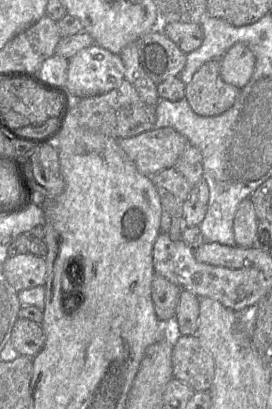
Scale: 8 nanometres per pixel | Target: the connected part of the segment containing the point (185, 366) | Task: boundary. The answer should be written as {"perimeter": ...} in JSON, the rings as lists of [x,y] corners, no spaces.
{"perimeter":[[[182,335],[172,351],[173,377],[188,384],[195,392],[209,391],[215,375],[215,361],[199,338]]]}

